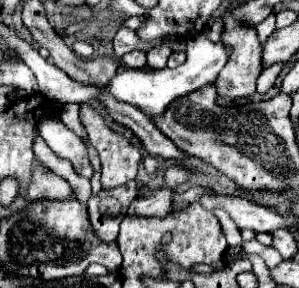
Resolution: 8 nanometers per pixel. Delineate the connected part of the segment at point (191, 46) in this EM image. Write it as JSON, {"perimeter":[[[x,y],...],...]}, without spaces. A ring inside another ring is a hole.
{"perimeter":[[[200,34],[192,40],[186,40],[186,54],[188,54],[186,62],[174,70],[168,70],[168,68],[162,68],[162,70],[142,70],[142,68],[120,70],[108,84],[108,92],[116,100],[122,100],[122,102],[128,102],[128,104],[140,108],[146,116],[156,116],[156,114],[164,112],[164,108],[168,108],[168,104],[172,100],[188,94],[188,92],[194,92],[208,82],[214,82],[218,72],[224,68],[226,60],[230,56],[230,48],[222,40],[212,42],[204,34]]]}

